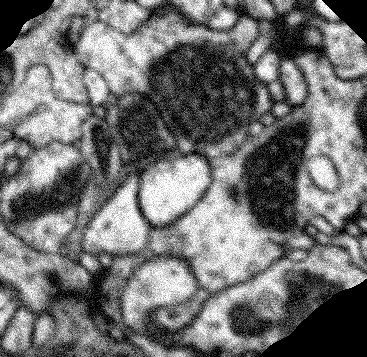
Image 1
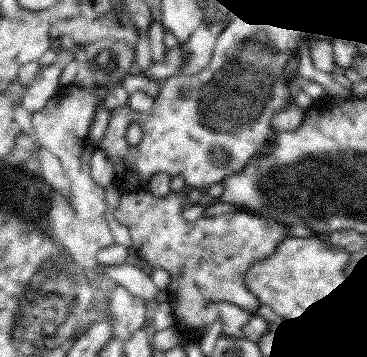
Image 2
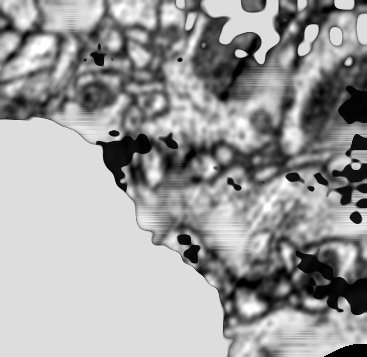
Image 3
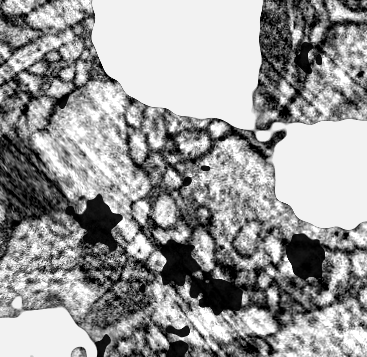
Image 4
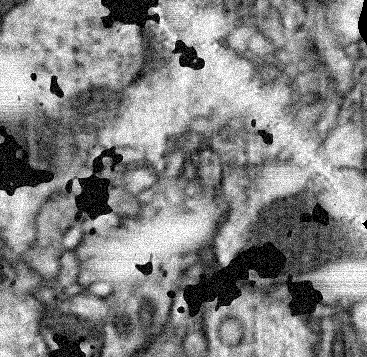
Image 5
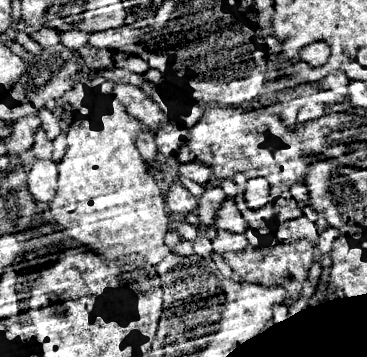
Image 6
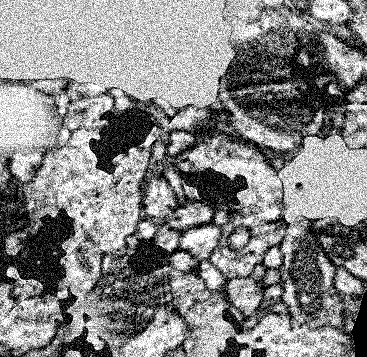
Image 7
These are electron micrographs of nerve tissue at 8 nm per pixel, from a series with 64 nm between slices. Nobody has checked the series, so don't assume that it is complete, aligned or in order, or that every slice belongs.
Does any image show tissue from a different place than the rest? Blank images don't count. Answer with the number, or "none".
1

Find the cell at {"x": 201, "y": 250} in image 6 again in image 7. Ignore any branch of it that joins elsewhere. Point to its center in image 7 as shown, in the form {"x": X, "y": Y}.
{"x": 167, "y": 240}

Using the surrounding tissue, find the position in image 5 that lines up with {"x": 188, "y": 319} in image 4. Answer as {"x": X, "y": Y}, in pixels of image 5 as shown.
{"x": 19, "y": 211}

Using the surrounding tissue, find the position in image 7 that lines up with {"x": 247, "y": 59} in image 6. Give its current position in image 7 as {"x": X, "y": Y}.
{"x": 299, "y": 120}

